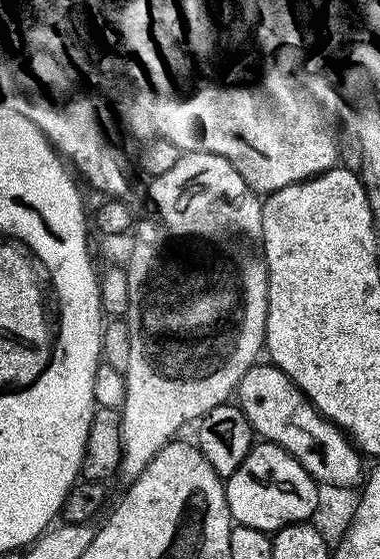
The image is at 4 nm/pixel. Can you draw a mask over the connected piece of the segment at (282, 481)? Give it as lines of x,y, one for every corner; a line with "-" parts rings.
269,442
255,443
244,458
244,462
240,462
240,466
236,466
236,470
231,476
225,477
224,483
231,521
234,524
252,526
267,534
279,532
289,524
301,524
316,510
316,494
319,485
311,481
308,470
304,470
304,466
300,466
300,462
296,462
296,458
292,458
292,454
288,454
280,446

